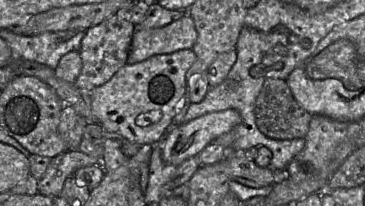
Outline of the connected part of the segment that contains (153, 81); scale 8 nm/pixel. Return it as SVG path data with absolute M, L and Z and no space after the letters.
M192 49L153 55L135 64L122 66L105 84L91 92L91 106L104 130L116 133L124 141L140 145L163 140L174 116L186 107L186 73L196 59Z

